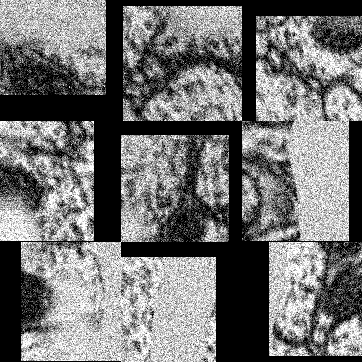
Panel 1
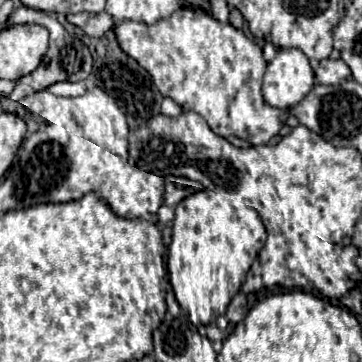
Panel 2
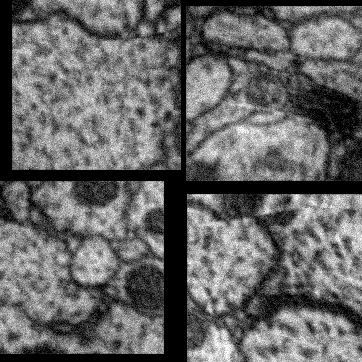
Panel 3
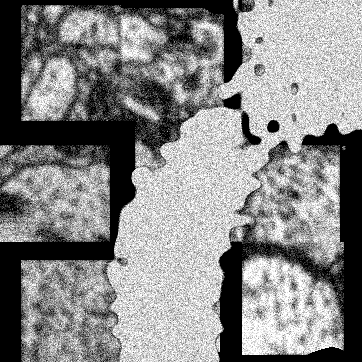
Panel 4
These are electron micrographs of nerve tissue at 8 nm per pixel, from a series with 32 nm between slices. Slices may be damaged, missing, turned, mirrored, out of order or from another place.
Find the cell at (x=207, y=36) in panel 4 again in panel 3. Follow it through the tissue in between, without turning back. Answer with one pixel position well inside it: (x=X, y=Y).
(x=16, y=195)

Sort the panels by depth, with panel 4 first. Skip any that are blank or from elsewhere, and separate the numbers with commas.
4, 3, 2, 1

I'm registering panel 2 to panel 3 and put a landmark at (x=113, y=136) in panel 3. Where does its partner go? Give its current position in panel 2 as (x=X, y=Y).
(x=102, y=321)

